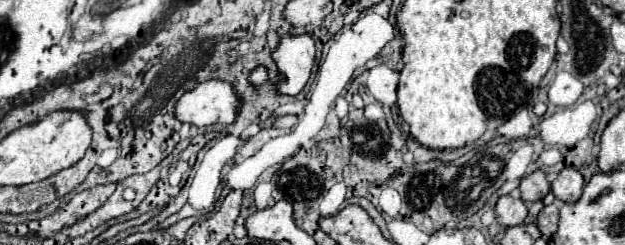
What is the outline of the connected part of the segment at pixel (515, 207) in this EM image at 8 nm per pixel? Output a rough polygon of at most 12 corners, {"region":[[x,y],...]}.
{"region":[[501,195],[495,219],[503,227],[521,225],[527,205],[511,195]]}

